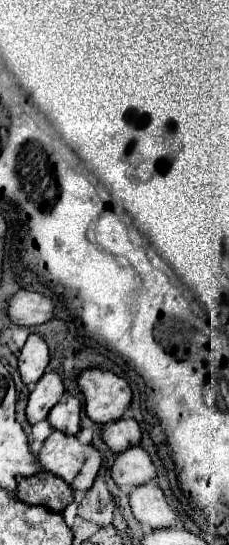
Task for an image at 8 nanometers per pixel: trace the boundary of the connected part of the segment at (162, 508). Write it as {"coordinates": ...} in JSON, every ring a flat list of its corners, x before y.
{"coordinates":[[152,481,136,487,130,493,130,505,134,517,150,529,168,529,178,523,178,513,168,503,164,491]]}

